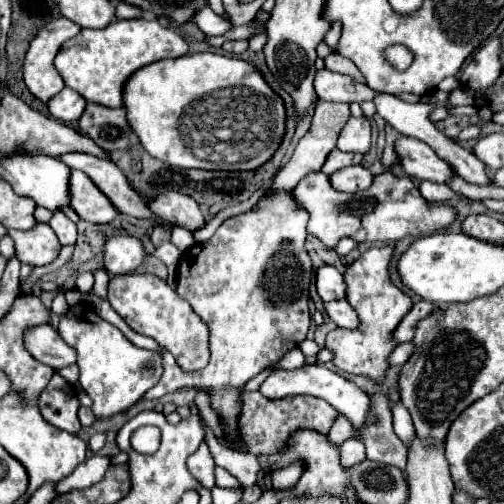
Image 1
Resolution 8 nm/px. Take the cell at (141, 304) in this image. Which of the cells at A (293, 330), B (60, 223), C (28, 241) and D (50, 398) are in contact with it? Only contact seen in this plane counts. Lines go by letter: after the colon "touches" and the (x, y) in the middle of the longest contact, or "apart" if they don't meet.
A: touches (208, 331)
B: apart
C: apart
D: apart

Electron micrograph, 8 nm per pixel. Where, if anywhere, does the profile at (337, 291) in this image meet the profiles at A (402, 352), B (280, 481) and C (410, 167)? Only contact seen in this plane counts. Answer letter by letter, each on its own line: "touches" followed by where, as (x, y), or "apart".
A: apart
B: apart
C: apart

